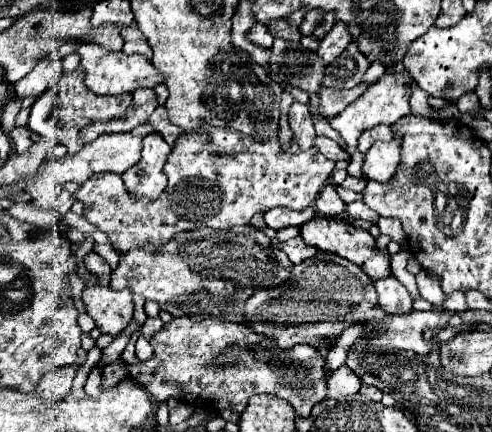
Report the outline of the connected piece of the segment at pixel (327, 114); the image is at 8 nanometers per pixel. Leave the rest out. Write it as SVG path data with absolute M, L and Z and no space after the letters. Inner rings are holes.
M361 82L359 86L351 88L351 90L335 90L335 88L321 88L319 90L319 116L323 120L331 120L335 118L335 114L343 112L355 98L359 98L359 94L363 92L363 88L367 88L369 84Z

